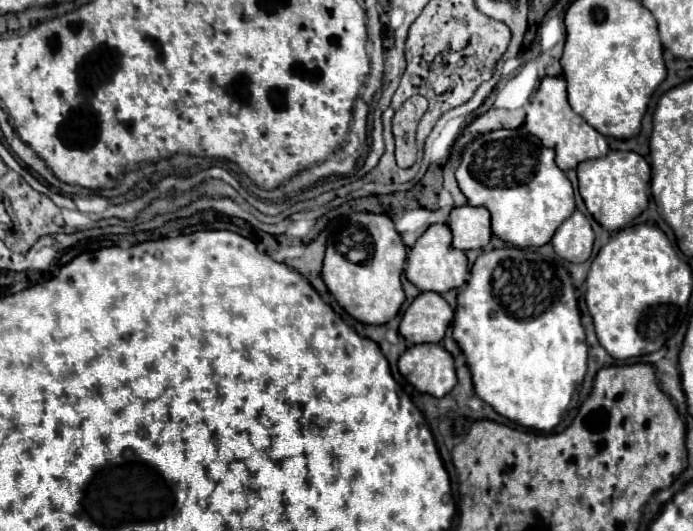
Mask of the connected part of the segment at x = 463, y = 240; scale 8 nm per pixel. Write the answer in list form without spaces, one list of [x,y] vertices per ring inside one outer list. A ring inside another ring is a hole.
[[[462,205],[452,209],[448,227],[452,229],[452,245],[460,251],[468,249],[482,249],[488,245],[492,231],[490,231],[490,213],[486,207],[472,207]]]

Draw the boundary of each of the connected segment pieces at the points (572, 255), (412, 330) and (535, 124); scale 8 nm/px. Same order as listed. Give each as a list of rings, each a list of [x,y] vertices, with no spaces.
[[[574,211],[554,233],[552,245],[562,259],[584,263],[592,255],[594,245],[594,231],[590,221],[580,211]]]
[[[420,293],[406,309],[400,335],[410,343],[440,343],[454,311],[438,293]]]
[[[544,77],[542,79],[538,91],[530,99],[524,127],[528,133],[538,137],[544,147],[552,147],[556,151],[556,163],[562,171],[576,169],[578,163],[604,157],[610,151],[606,137],[600,135],[594,127],[590,127],[586,121],[582,121],[568,105],[566,81],[562,77]]]

